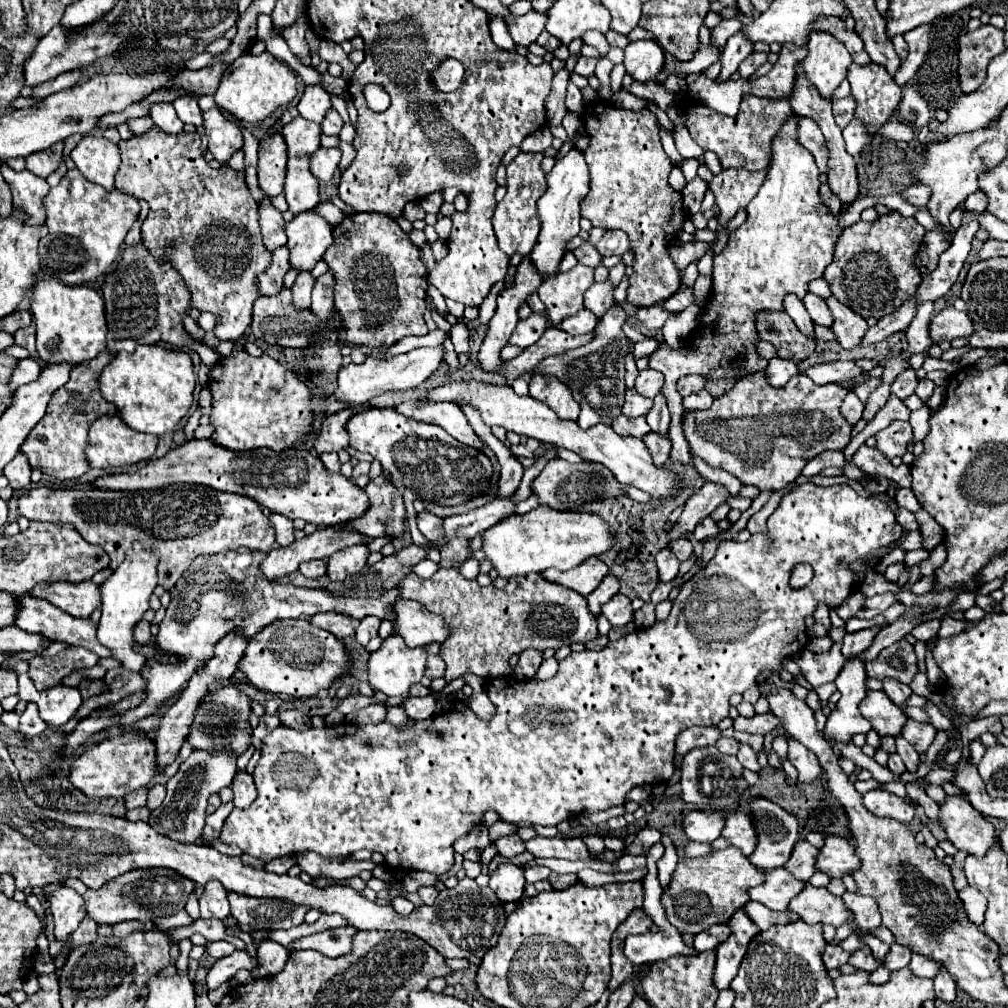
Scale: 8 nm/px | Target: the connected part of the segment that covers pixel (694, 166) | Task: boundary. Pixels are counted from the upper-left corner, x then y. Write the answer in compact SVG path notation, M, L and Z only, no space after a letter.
M682 159L682 161L676 161L674 163L678 169L682 169L682 173L684 173L684 177L688 179L688 181L692 181L694 177L696 177L696 171L698 171L698 167L700 167L700 161L698 159Z

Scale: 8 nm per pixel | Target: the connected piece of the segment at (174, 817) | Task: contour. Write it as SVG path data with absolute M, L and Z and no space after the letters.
M192 751L192 755L180 765L178 773L166 783L166 799L164 803L150 813L150 827L168 839L178 843L196 843L202 835L204 819L206 819L206 805L212 793L218 793L224 787L230 787L236 775L236 755L228 753L206 753L206 751Z

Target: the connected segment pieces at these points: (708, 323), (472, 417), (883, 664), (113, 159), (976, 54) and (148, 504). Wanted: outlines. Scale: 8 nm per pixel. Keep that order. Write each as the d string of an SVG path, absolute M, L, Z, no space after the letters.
M792 115L774 137L768 177L760 187L758 195L746 207L748 219L744 221L744 225L740 225L730 233L726 249L714 259L714 285L708 305L702 313L702 325L696 327L692 337L682 347L672 349L664 343L650 357L650 367L658 369L664 375L663 393L669 409L674 409L674 395L678 393L676 377L688 373L702 375L706 379L706 391L716 399L724 391L730 391L738 379L764 371L766 359L762 359L756 351L756 343L758 343L758 333L754 327L756 315L760 311L784 311L782 303L788 293L794 293L796 297L804 299L808 293L808 283L822 277L824 269L834 259L834 241L838 241L838 235L842 235L844 231L844 227L840 227L840 217L842 213L848 211L848 207L842 207L838 215L832 215L832 211L826 205L822 205L820 179L818 179L820 171L810 151L806 151L798 143L796 127L798 127L798 117Z
M465 405L460 408L468 415L468 421L470 421L470 425L474 427L474 431L476 431L476 433L482 437L482 441L496 453L496 459L498 459L498 463L500 463L500 467L502 467L500 479L498 479L498 489L494 491L494 495L496 495L498 499L510 497L510 495L516 491L516 487L520 485L520 479L522 479L522 475L524 475L522 465L516 461L516 457L510 453L510 449L490 433L490 427L486 427L486 425L482 423L482 419L478 419L478 411L474 411L474 407Z
M906 639L894 643L892 647L884 649L874 661L866 663L866 673L874 679L896 679L910 685L914 675L918 673L914 647Z
M86 135L72 151L72 159L76 169L96 185L102 185L106 191L114 191L114 177L120 167L120 151L118 145L100 137Z
M982 25L980 29L962 35L958 53L960 57L958 79L962 93L976 91L986 79L986 67L990 59L1004 51L1006 51L1004 31L992 25Z
M176 483L166 485L160 489L146 489L146 491L104 491L104 489L88 489L88 491L64 491L64 489L46 489L34 487L26 491L18 499L18 509L30 521L50 521L50 523L72 523L76 525L78 533L92 545L100 545L110 555L110 567L118 567L126 555L126 549L132 547L134 541L140 541L146 549L156 551L160 555L158 563L158 577L160 585L168 591L174 583L186 573L190 563L200 553L218 553L228 549L248 547L252 551L270 551L274 543L274 527L270 519L262 513L260 505L248 497L214 491L206 485L198 483Z

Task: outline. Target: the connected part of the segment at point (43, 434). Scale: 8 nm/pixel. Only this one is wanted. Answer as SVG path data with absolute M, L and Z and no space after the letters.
M94 359L92 363L82 363L74 367L70 381L52 395L46 415L42 417L40 423L36 423L34 431L30 431L30 435L26 437L26 443L22 443L20 453L28 457L28 463L32 469L40 469L42 473L54 479L60 479L60 481L80 479L88 471L88 461L84 455L84 447L88 441L88 429L98 417L116 413L116 407L104 401L98 391L100 371L96 363L98 359Z

